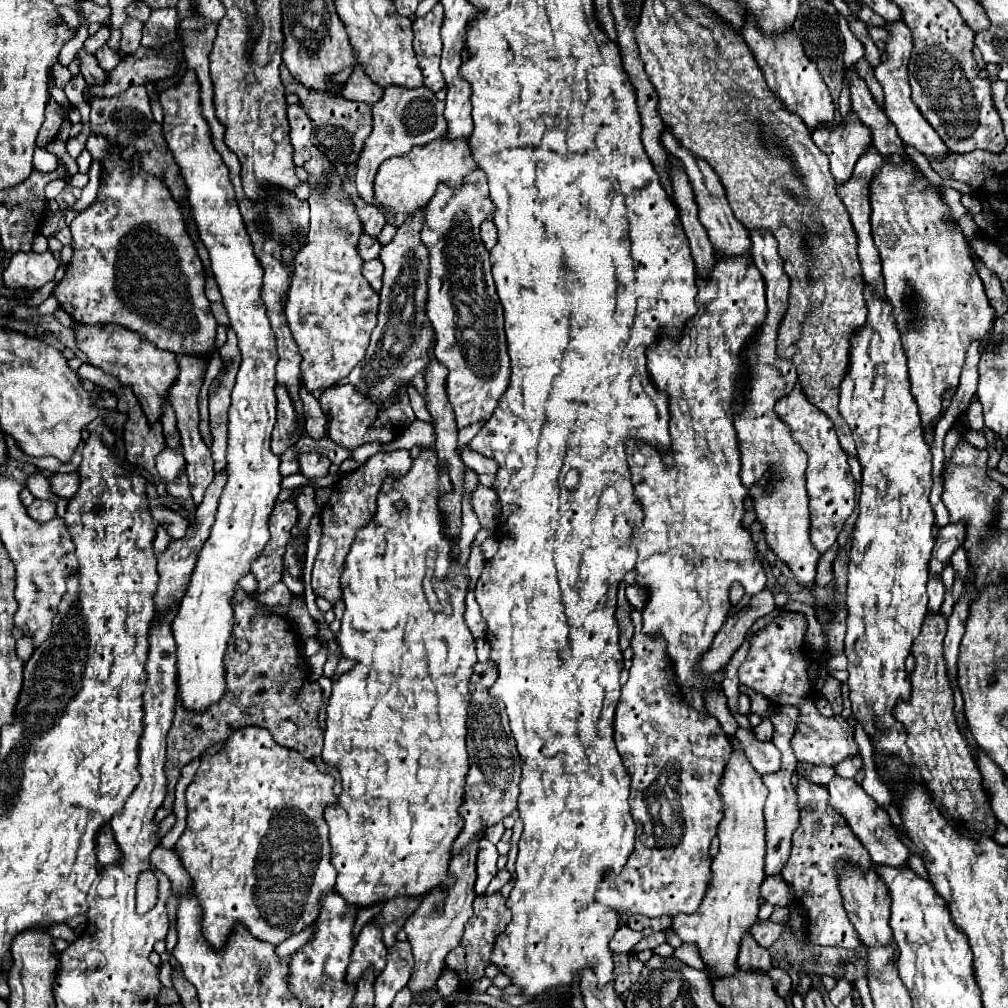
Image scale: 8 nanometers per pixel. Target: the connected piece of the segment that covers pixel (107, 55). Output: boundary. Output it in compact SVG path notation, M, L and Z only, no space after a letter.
M104 46L104 50L98 50L98 52L96 52L96 58L98 58L100 66L102 66L104 70L108 70L108 72L112 72L112 70L116 68L116 64L122 60L120 52L118 52L118 50L108 50L108 46Z

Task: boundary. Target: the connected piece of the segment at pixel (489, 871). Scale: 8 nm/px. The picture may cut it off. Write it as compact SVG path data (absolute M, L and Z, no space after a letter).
M480 840L478 844L478 856L476 856L476 872L478 872L478 880L476 880L476 894L484 894L486 886L490 884L490 880L496 876L496 860L498 860L498 850L492 842L488 840Z

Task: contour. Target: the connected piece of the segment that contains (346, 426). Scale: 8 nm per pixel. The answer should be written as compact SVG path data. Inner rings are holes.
M336 384L322 392L318 398L324 414L328 416L328 438L340 448L354 450L372 440L372 422L376 410L364 402L354 386Z

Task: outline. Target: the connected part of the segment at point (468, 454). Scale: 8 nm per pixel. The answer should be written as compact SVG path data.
M468 446L462 448L462 460L468 468L472 468L474 472L478 472L480 476L480 484L484 486L492 486L494 478L496 478L496 472L500 468L500 464L494 460L494 458L488 458L488 456L482 456L474 450L470 450Z

